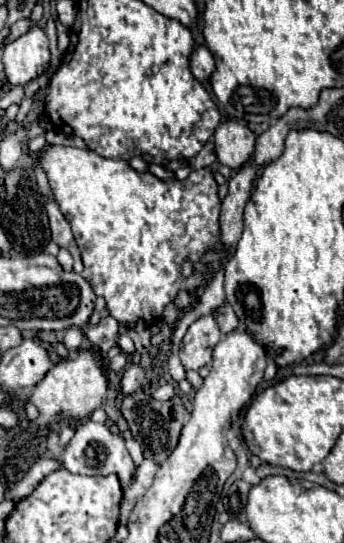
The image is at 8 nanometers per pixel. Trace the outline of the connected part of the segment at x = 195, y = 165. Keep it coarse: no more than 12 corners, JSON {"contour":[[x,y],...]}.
{"contour":[[209,140],[197,156],[181,158],[191,170],[217,162],[215,144]]}

